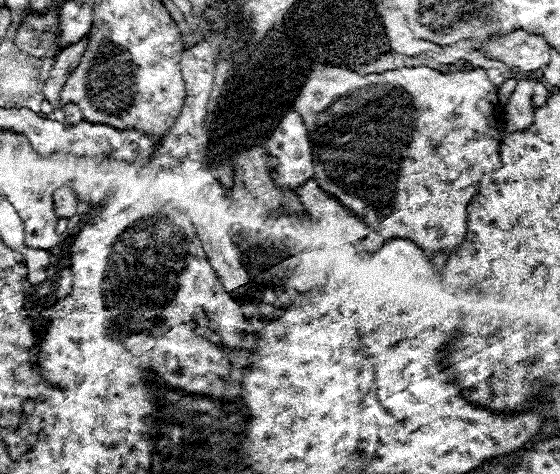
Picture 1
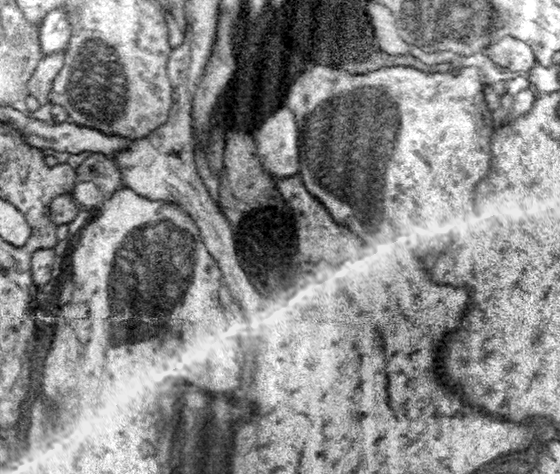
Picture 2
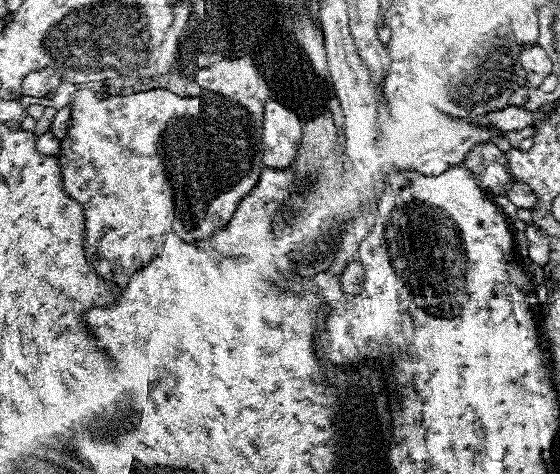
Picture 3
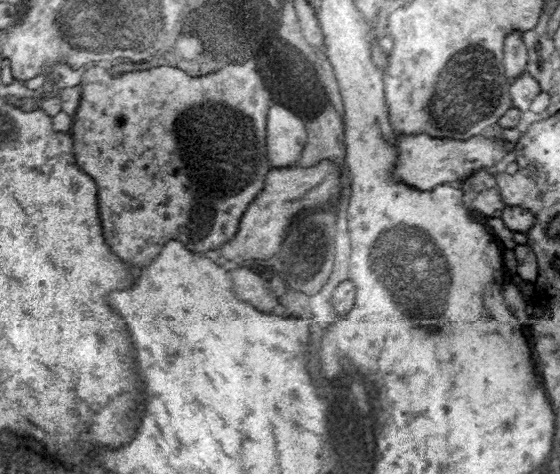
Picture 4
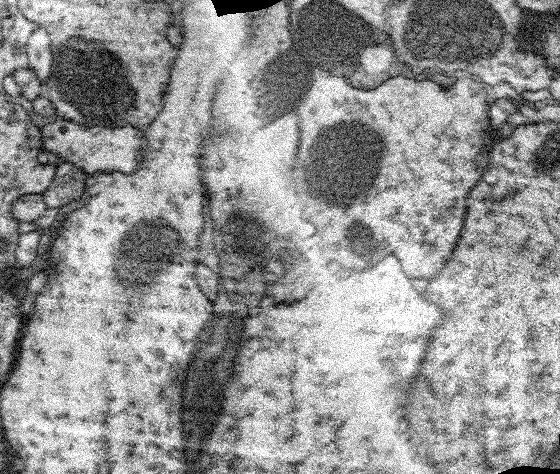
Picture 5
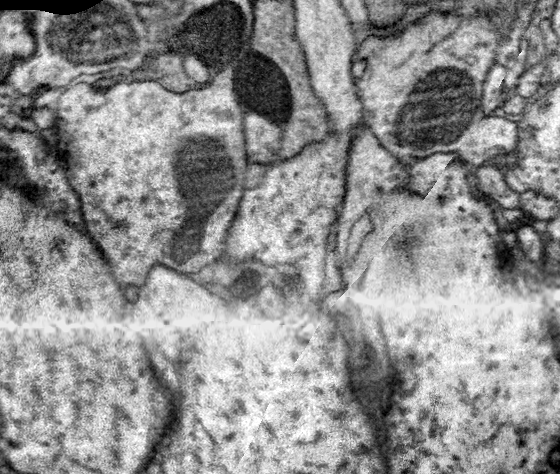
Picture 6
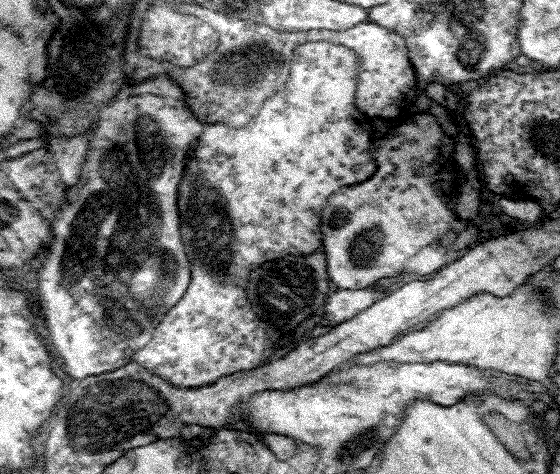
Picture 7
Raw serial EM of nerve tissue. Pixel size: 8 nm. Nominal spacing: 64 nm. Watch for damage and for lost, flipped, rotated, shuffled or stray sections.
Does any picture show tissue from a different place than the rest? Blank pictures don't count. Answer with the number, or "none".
7

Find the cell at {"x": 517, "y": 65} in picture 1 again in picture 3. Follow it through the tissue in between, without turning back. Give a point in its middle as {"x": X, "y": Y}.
{"x": 40, "y": 84}

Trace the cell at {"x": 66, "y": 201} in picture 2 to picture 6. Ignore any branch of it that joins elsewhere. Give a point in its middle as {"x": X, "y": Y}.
{"x": 535, "y": 205}

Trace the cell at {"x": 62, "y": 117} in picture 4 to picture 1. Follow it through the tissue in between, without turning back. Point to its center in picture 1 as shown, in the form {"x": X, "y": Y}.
{"x": 539, "y": 97}

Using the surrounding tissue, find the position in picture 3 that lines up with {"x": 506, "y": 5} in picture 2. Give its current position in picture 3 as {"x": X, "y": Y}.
{"x": 48, "y": 30}

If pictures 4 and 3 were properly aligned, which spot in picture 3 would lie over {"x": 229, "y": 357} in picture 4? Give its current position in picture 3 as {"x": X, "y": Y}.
{"x": 241, "y": 335}

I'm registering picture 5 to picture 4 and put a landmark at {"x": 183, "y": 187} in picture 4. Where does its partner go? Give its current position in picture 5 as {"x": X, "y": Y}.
{"x": 381, "y": 199}

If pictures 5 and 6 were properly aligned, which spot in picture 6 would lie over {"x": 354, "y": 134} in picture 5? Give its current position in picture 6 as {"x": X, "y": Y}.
{"x": 191, "y": 138}

